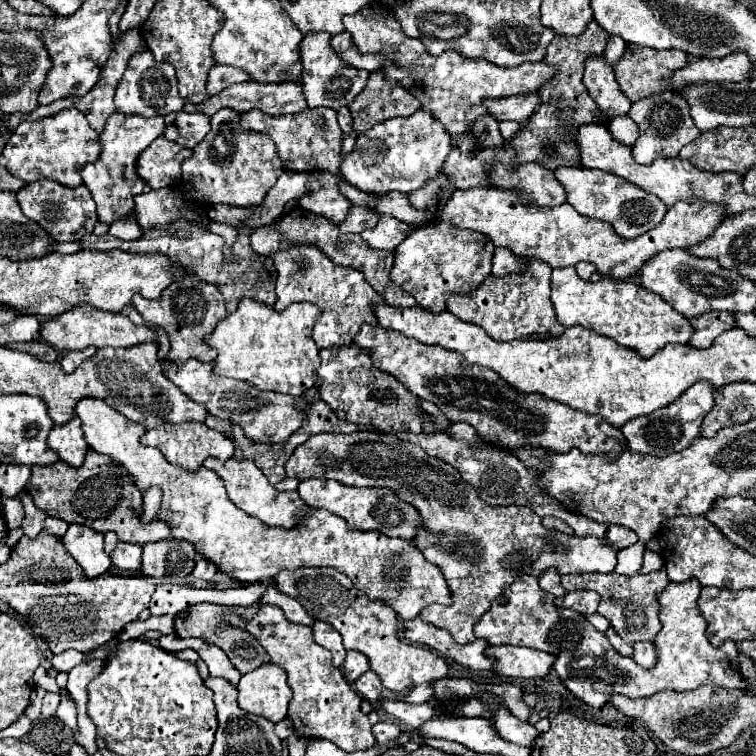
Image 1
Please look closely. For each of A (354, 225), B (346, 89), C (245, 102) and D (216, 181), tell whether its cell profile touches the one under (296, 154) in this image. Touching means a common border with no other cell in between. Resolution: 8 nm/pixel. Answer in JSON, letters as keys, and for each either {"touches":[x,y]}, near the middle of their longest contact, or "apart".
{"A":"apart","B":{"touches":[323,106]},"C":{"touches":[273,115]},"D":{"touches":[267,136]}}

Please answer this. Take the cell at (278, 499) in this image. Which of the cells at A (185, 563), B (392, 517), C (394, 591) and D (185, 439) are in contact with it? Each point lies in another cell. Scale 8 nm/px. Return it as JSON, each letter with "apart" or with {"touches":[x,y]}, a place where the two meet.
{"A":"apart","B":{"touches":[301,498]},"C":{"touches":[244,510]},"D":{"touches":[216,458]}}

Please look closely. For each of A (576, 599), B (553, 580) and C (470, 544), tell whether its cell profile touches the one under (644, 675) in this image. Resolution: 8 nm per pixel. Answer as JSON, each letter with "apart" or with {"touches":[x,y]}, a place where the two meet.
{"A":{"touches":[568,608]},"B":{"touches":[543,588]},"C":{"touches":[497,597]}}

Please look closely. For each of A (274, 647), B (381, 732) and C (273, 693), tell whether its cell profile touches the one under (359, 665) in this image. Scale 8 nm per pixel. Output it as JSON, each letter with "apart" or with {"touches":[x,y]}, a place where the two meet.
{"A":{"touches":[345,677]},"B":"apart","C":"apart"}

